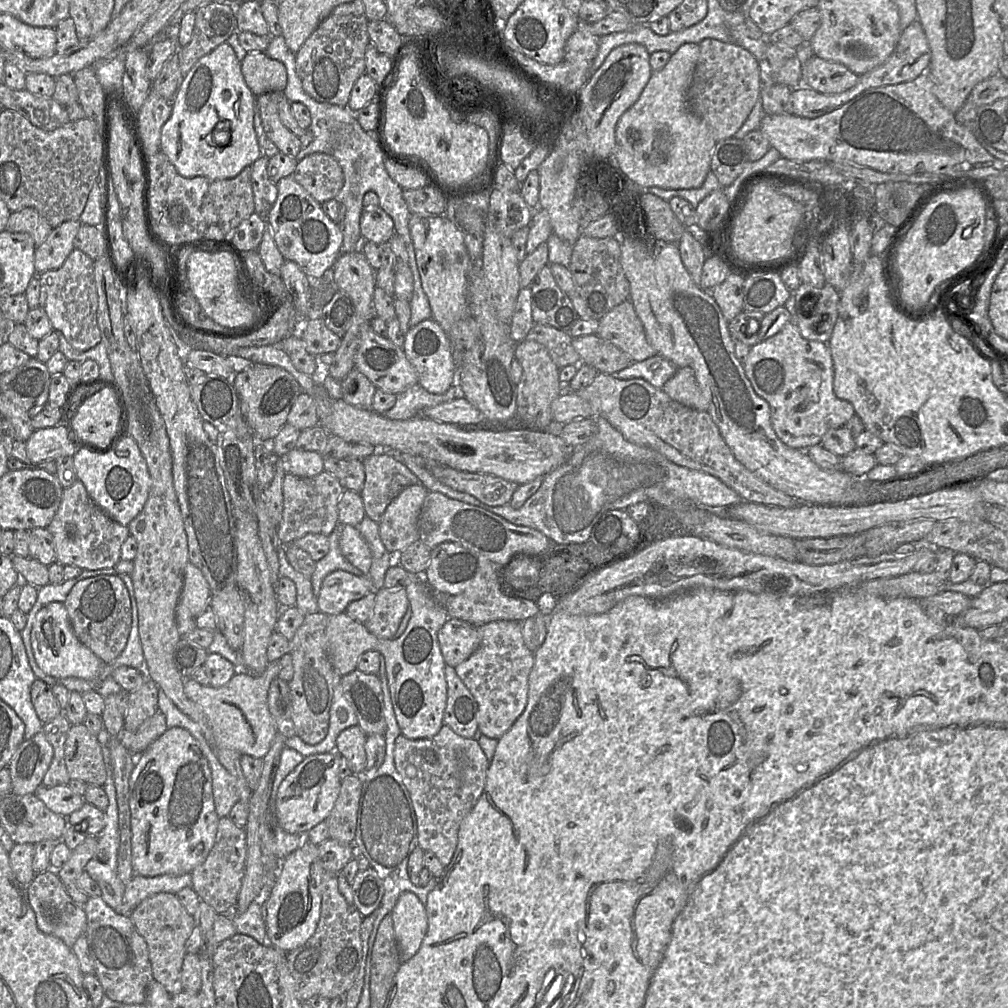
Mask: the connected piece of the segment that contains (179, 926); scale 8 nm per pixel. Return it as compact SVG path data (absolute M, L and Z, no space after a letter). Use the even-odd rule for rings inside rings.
M162 892L145 898L130 912L130 918L146 941L153 979L171 996L183 991L181 969L186 940L196 926L194 916L186 911L175 894Z

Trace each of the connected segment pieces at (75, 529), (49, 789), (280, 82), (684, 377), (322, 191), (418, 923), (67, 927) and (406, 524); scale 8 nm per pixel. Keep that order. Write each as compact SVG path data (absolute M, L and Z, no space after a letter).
M78 479L64 489L61 504L46 529L53 537L57 562L83 570L114 568L121 560L122 544L130 536L128 527L114 521L101 510Z
M40 785L35 792L39 800L54 813L68 817L80 809L86 802L83 796L75 793L66 785L44 786Z
M248 52L241 61L241 72L245 83L256 97L284 91L288 83L285 66L264 52Z
M691 367L678 368L675 374L663 385L662 390L680 404L707 411L709 402L703 394Z
M319 152L300 160L293 178L319 203L335 198L344 184L343 170L338 161Z
M402 892L391 913L394 933L402 963L418 951L427 932L425 905L411 892Z
M54 869L36 873L32 882L26 886L26 892L35 913L37 927L42 933L60 939L70 948L80 936L84 936L87 917L83 906L68 895Z
M421 483L407 487L385 509L379 535L390 553L397 554L419 539L418 518L427 493Z

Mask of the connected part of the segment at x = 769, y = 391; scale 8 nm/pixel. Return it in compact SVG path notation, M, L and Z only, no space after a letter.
M792 321L774 336L750 347L743 366L755 392L770 405L771 423L777 437L792 448L806 449L819 445L828 430L843 427L855 415L852 404L839 399L834 393L834 367L828 344L803 338Z

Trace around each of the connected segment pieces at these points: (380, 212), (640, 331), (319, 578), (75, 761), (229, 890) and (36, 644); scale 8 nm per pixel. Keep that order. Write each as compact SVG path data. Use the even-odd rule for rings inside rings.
M379 206L363 208L360 218L362 237L374 243L388 242L395 234L392 218Z
M630 300L617 305L599 320L596 335L628 354L634 362L657 355L647 341L642 322Z
M339 524L328 537L329 551L322 559L316 562L315 571L311 576L312 589L316 597L319 595L324 578L331 572L343 570L357 576L361 576L361 573L363 573L353 566L341 553L339 545L341 527L342 525Z
M83 723L70 726L64 744L65 764L70 780L103 786L106 780L106 764L102 748Z
M228 816L219 818L215 842L206 859L192 872L192 888L200 900L210 905L217 914L234 910L241 889L246 863L246 830L234 824Z
M51 602L37 613L31 630L31 646L38 666L54 678L106 679L115 668L103 663L76 637L63 603Z

